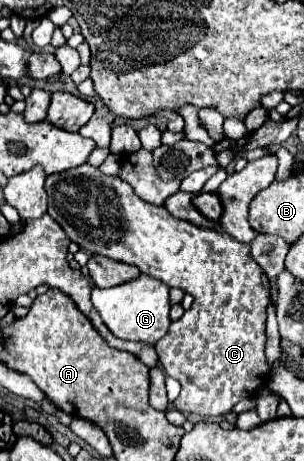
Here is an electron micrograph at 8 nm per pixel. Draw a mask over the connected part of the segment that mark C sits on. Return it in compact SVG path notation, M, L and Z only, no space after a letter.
M79 165L67 173L47 177L45 189L49 193L49 215L63 227L65 235L81 249L103 255L113 261L135 265L139 271L163 281L169 287L179 287L193 297L193 307L183 317L171 323L167 335L157 341L155 351L165 373L181 383L181 393L175 407L181 413L197 415L225 415L235 403L257 395L269 377L265 357L265 321L269 307L269 289L263 285L261 269L249 253L249 245L239 243L217 229L203 229L189 221L175 219L165 207L145 203L135 195L129 183L119 177L103 175L97 167Z

